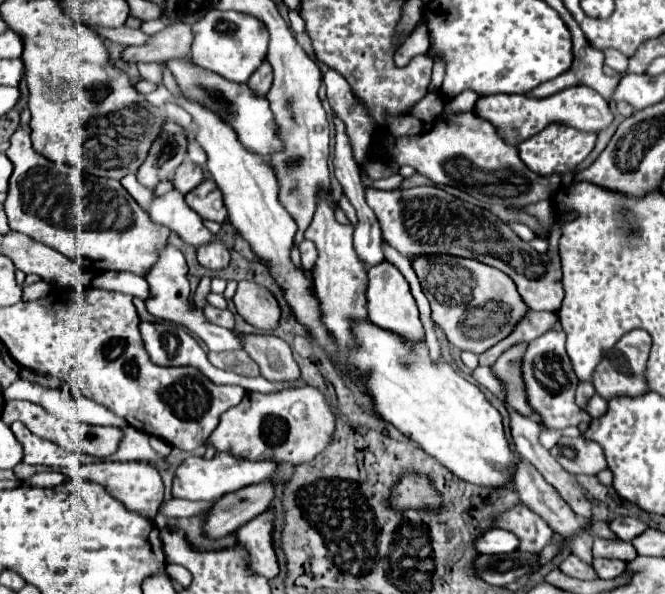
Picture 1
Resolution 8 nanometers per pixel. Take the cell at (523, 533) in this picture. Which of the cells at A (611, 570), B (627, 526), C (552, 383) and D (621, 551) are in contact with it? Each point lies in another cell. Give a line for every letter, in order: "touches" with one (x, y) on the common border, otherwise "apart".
A: apart
B: apart
C: apart
D: apart

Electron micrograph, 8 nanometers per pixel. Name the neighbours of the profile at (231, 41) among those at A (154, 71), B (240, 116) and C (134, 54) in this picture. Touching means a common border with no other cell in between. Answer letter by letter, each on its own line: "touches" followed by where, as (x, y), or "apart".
A: apart
B: touches (214, 72)
C: touches (192, 40)

